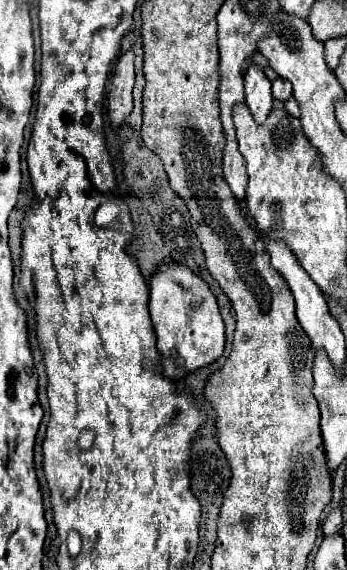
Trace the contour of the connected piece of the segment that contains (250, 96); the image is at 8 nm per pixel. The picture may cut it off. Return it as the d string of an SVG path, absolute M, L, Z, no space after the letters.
M251 64L245 72L245 104L257 124L263 124L273 108L271 82L257 64Z

